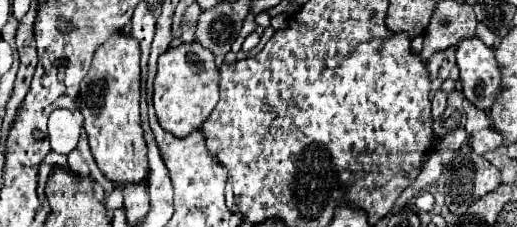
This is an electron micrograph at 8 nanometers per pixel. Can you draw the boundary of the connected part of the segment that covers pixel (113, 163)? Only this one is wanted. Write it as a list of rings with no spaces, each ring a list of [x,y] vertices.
[[[114,33],[98,51],[94,53],[92,67],[80,83],[80,111],[84,115],[84,129],[88,133],[92,155],[104,173],[104,177],[116,185],[144,183],[148,179],[148,157],[146,141],[140,119],[140,47],[138,41],[124,33]]]

